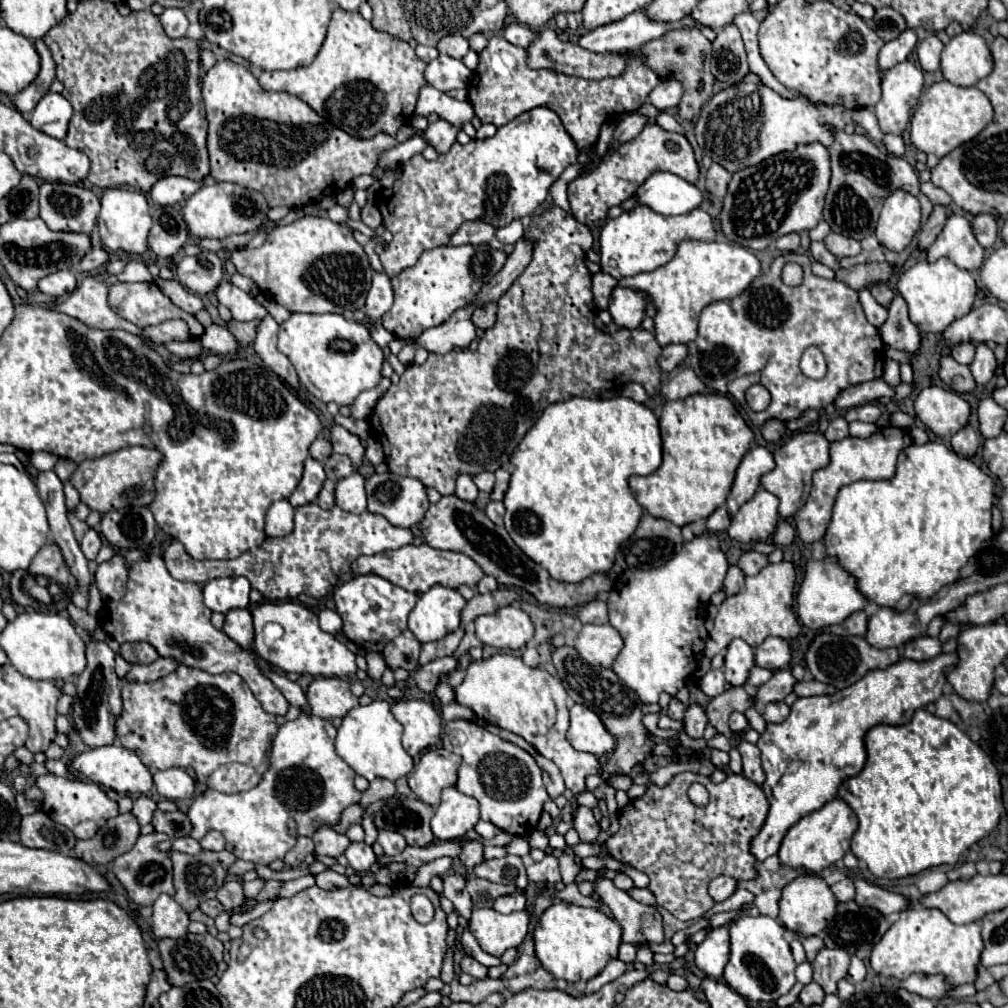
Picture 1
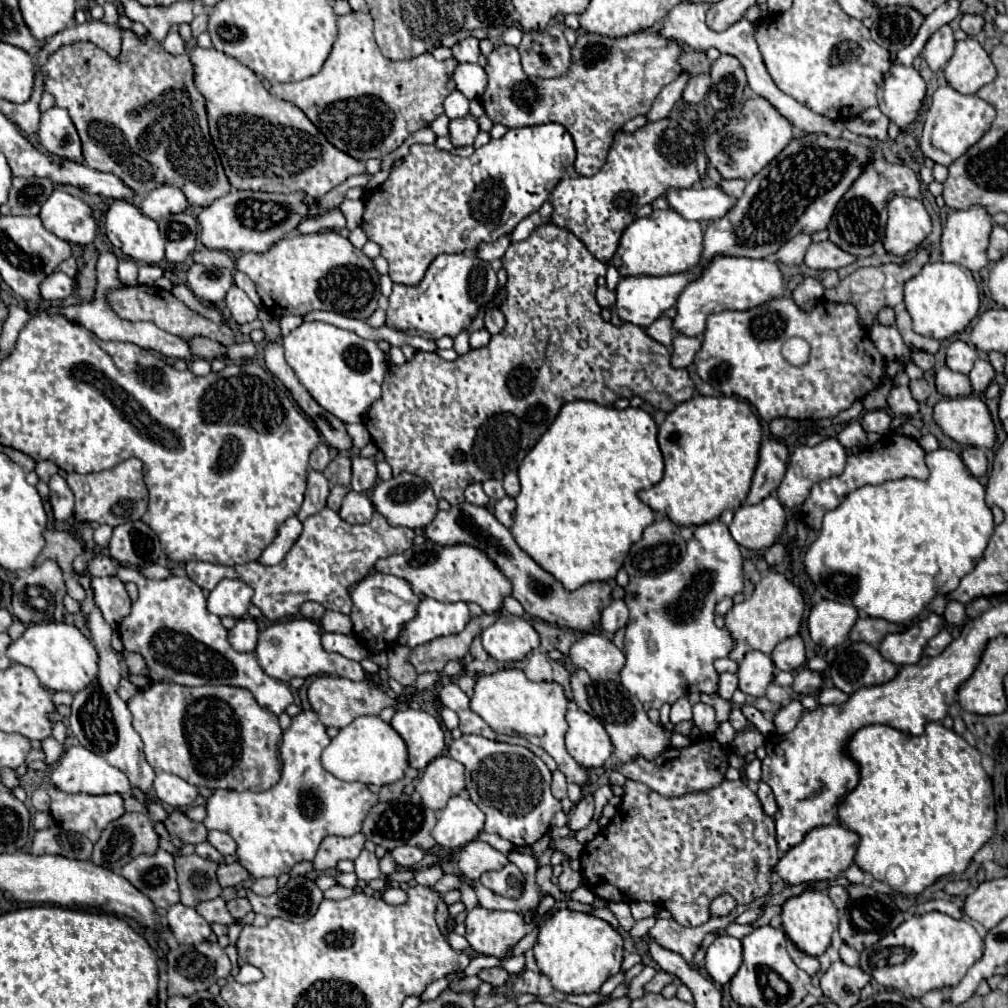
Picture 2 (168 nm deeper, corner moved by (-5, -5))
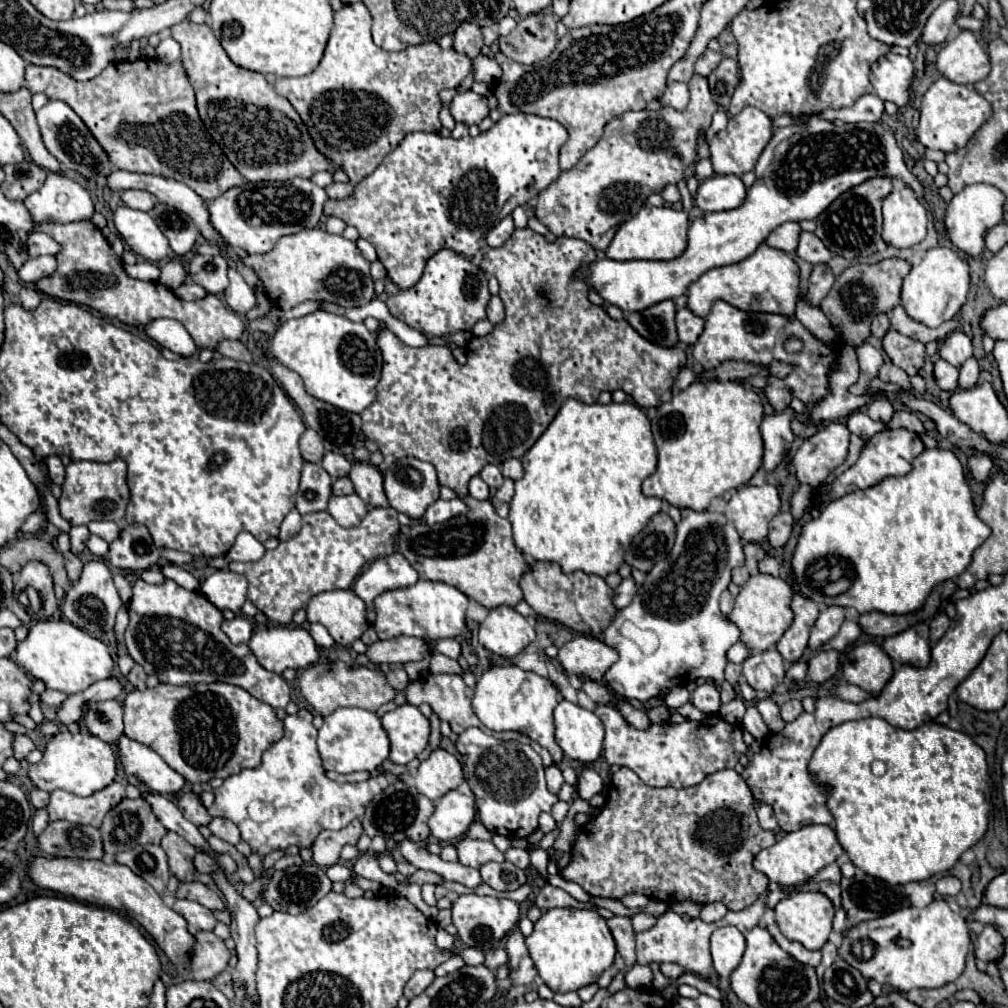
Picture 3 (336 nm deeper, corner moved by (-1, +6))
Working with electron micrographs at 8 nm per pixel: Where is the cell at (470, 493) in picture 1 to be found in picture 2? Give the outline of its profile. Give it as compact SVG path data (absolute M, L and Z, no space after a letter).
M471 484L467 490L465 490L465 500L475 504L475 506L487 506L489 504L489 498L487 494L483 492L481 484Z

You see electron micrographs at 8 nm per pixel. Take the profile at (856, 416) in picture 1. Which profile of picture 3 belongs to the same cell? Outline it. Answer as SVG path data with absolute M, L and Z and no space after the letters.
M877 397L867 405L867 415L875 421L881 421L881 423L889 423L893 417L893 411L895 409L891 407L889 399L885 399L885 397Z

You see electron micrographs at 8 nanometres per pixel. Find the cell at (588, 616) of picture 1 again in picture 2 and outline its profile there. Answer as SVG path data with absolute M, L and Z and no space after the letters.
M613 600L603 612L601 612L601 630L603 634L611 636L619 628L625 628L629 620L629 608L625 600Z

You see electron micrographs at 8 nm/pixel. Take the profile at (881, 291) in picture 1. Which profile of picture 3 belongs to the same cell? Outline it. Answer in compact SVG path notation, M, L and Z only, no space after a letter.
M877 313L877 317L873 317L873 325L871 325L871 331L873 331L873 335L875 337L883 337L885 333L887 333L887 329L891 327L891 323L889 323L889 317L885 315L885 313Z

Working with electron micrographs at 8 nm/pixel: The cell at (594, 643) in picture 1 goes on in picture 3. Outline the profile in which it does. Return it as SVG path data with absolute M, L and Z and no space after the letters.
M575 635L559 649L557 659L569 675L587 675L593 681L601 681L617 661L617 651L593 635Z

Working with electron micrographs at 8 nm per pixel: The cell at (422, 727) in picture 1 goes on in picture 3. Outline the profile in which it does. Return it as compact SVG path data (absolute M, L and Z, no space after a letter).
M403 703L397 709L385 713L381 721L391 739L389 759L393 763L407 765L429 745L429 719L415 705Z

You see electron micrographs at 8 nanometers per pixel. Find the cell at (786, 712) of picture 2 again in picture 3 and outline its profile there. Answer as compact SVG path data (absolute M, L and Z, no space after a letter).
M789 699L787 703L781 705L781 717L783 717L783 721L793 721L793 719L797 719L801 713L803 713L803 705L801 705L801 701L797 701L797 699Z

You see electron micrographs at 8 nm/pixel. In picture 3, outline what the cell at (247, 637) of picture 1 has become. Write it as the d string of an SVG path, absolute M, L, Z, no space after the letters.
M237 615L237 617L229 619L229 621L223 621L221 629L227 633L227 637L233 643L247 643L251 639L251 635L253 635L253 625L245 615Z

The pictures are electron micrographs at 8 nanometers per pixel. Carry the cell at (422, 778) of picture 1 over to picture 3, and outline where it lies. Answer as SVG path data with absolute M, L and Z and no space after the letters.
M435 749L425 761L421 761L415 775L417 791L429 797L431 801L443 797L451 789L457 789L461 783L461 763L455 755L447 753L445 749Z

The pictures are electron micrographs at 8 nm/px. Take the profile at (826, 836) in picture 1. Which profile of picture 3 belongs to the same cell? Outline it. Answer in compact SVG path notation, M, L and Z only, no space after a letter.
M807 825L799 831L787 833L773 847L763 849L755 857L753 867L757 871L765 873L769 877L769 881L773 881L777 885L797 885L797 883L803 883L809 877L813 877L823 867L835 863L837 857L841 857L843 853L845 851L843 851L833 827L829 827L829 825Z

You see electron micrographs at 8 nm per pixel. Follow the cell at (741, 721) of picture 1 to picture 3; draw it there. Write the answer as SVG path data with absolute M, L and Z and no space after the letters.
M733 699L731 703L721 705L719 715L721 715L725 721L729 721L731 725L739 725L741 719L743 719L743 715L745 715L745 703L743 703L741 699Z

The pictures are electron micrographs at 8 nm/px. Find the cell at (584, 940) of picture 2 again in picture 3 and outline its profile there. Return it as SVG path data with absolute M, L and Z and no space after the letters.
M547 909L535 923L531 937L527 937L525 943L537 973L555 993L577 991L589 983L595 983L599 975L611 967L617 953L607 921L595 909Z

